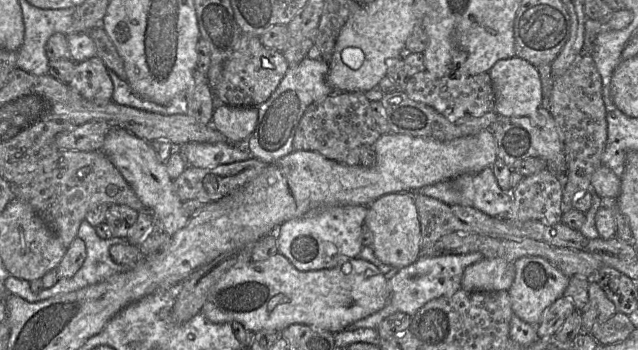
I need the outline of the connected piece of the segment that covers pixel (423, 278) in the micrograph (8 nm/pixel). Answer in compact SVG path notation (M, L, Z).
M479 252L466 254L447 254L441 256L420 256L414 263L401 268L397 274L388 279L390 297L388 303L379 311L365 318L357 320L350 329L376 329L383 319L396 312L403 312L410 316L423 307L427 302L440 298L450 297L461 288L461 280L465 269L481 261L484 256Z

